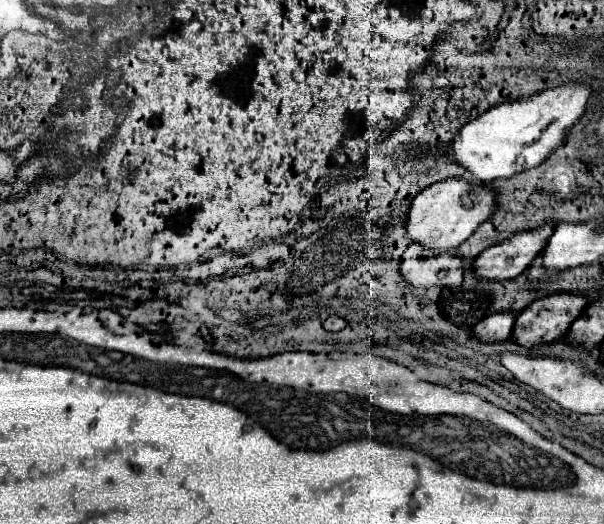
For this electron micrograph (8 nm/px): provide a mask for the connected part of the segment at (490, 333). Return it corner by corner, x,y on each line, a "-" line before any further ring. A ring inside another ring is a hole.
493,314
473,326
471,336
481,342
503,342
511,336
511,328
515,322
515,314

